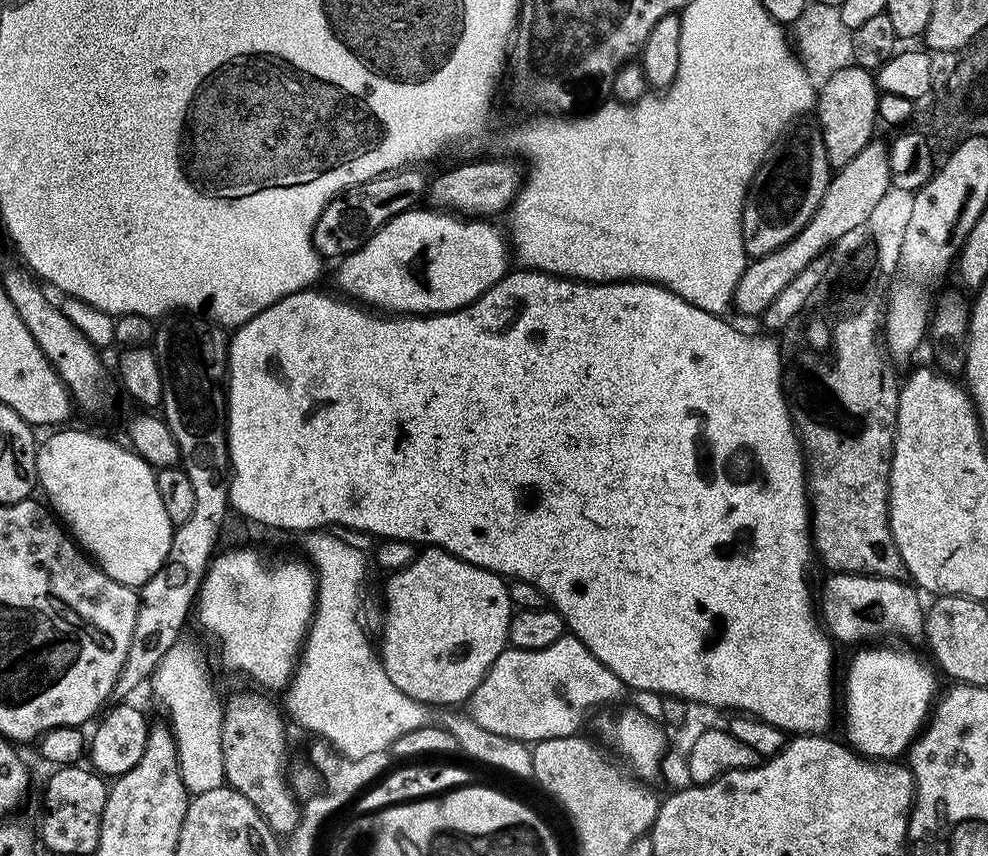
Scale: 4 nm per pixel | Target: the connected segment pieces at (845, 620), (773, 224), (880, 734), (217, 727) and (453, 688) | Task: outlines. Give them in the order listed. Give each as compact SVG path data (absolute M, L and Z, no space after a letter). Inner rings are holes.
M832 572L818 584L818 616L833 641L844 644L876 642L879 636L901 636L904 640L919 641L924 634L925 605L920 605L921 593L911 583L900 578L882 578L853 572Z
M815 123L803 124L796 126L801 128L793 127L783 139L772 145L754 174L742 214L742 238L749 257L776 252L795 238L810 222L814 210L818 210L822 194L826 194L830 179L826 142Z
M880 646L856 650L861 652L854 653L848 664L848 677L844 680L843 739L865 758L896 760L907 753L928 723L938 696L937 673L927 659L919 660L904 648L876 647Z
M182 636L166 650L162 662L156 667L150 677L150 685L155 698L166 708L170 718L168 718L169 729L176 740L178 750L179 770L182 774L183 784L189 793L196 795L223 787L224 767L222 761L222 738L221 722L223 720L223 705L221 701L216 701L214 688L210 678L208 662L201 650L194 646L187 636Z
M428 546L409 565L393 571L387 578L389 580L384 584L384 629L380 632L380 644L378 640L378 659L380 665L386 670L386 675L389 676L390 682L394 682L394 686L398 686L398 690L402 690L402 694L414 698L420 704L460 706L463 700L464 703L471 701L474 690L478 690L482 678L490 670L490 666L498 658L498 654L502 654L510 644L508 628L511 626L511 620L514 615L514 605L508 593L509 585L506 583L505 577L485 568L474 566L470 562L458 558L453 552L447 552L444 548Z

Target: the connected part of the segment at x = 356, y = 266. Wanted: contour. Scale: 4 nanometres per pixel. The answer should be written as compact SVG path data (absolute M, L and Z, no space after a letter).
M413 206L387 220L362 247L335 265L336 284L341 293L384 314L439 316L441 312L456 312L473 304L506 275L510 268L510 244L505 233L492 225L491 219L465 218L428 206L420 207Z

